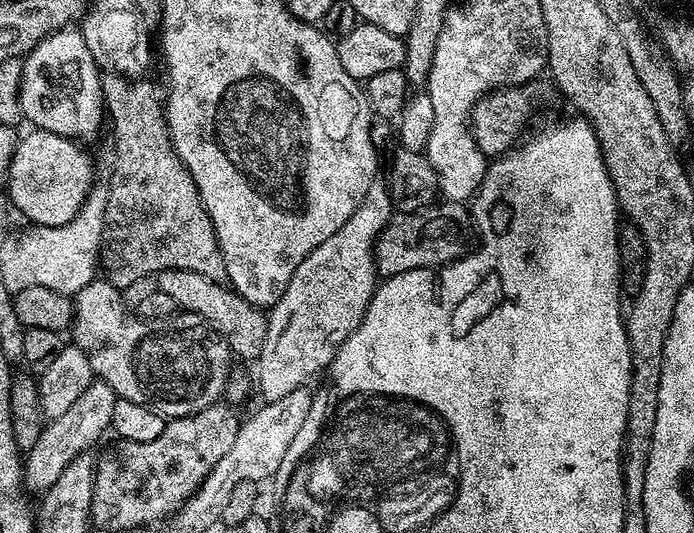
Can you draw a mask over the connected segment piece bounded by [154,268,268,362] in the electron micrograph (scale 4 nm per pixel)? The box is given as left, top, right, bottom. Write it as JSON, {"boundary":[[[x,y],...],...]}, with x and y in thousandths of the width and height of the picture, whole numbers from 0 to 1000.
{"boundary":[[[231,503],[222,520],[232,557],[235,553],[244,555],[244,559],[255,570],[255,580],[285,589],[285,597],[291,597],[297,602],[316,630],[323,632],[323,636],[329,640],[329,651],[334,655],[336,662],[339,662],[344,674],[346,668],[352,675],[359,675],[359,679],[367,679],[375,674],[375,666],[378,664],[378,642],[383,642],[383,619],[386,617],[386,595],[382,580],[354,567],[354,559],[349,559],[327,531],[316,533],[303,522],[291,522],[291,514],[280,514],[280,507]]]}

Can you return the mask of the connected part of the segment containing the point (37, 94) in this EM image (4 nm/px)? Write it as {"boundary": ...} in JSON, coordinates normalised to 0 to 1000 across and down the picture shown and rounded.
{"boundary":[[[99,49],[79,60],[65,71],[48,98],[42,98],[37,111],[33,114],[35,137],[32,139],[32,154],[29,156],[29,208],[36,227],[42,225],[46,236],[65,248],[76,248],[85,255],[94,255],[97,263],[107,263],[111,266],[127,266],[121,263],[133,263],[144,248],[144,238],[151,238],[153,233],[153,205],[150,199],[150,178],[147,176],[147,161],[144,159],[144,144],[147,141],[146,129],[138,126],[135,109],[130,101],[130,94],[124,94],[124,79],[121,77],[120,58],[111,56],[108,51]]]}

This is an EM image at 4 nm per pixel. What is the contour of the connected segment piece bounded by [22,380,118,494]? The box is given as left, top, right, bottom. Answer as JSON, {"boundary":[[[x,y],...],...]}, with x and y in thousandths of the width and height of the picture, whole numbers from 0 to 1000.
{"boundary":[[[135,713],[95,777],[81,786],[71,786],[63,797],[63,807],[55,829],[33,857],[35,912],[42,925],[66,925],[88,897],[89,886],[101,867],[114,854],[125,850],[161,795],[164,762],[169,754],[167,735],[150,713]]]}

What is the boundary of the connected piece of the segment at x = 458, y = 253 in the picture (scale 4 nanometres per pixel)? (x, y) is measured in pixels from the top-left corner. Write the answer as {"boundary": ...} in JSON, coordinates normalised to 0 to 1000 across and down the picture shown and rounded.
{"boundary":[[[610,396],[571,398],[542,448],[542,507],[558,522],[585,514],[591,507],[637,503],[670,478],[671,465],[663,460],[663,428],[646,405],[611,405]]]}

